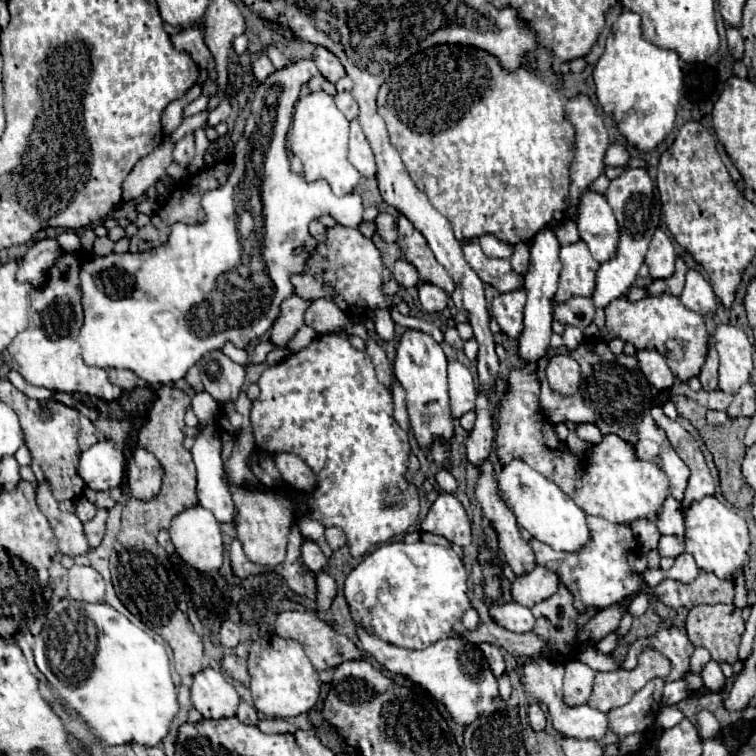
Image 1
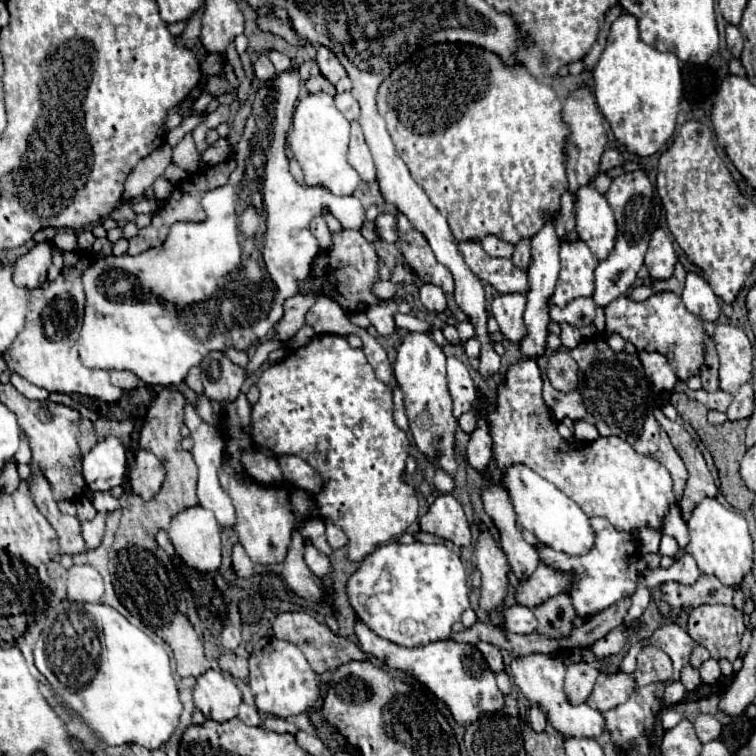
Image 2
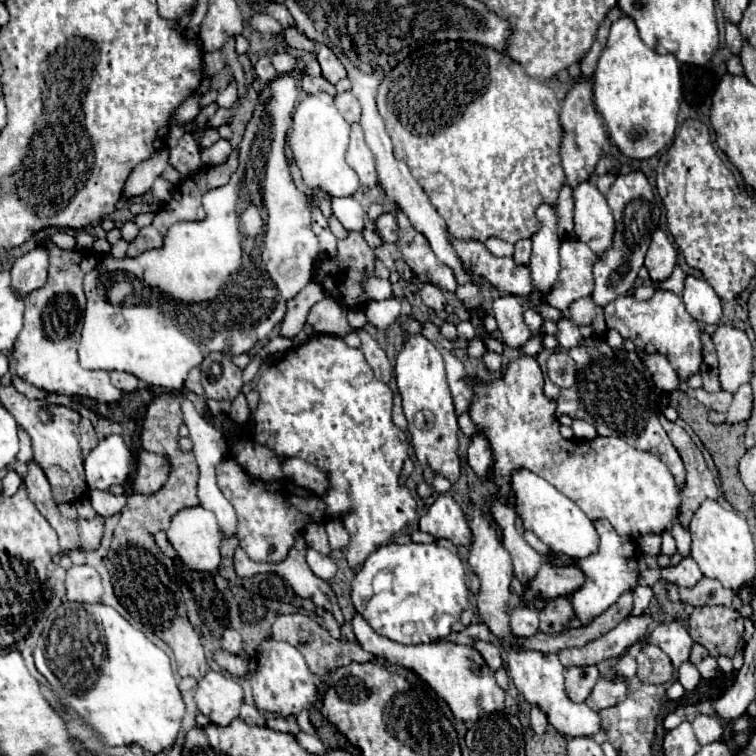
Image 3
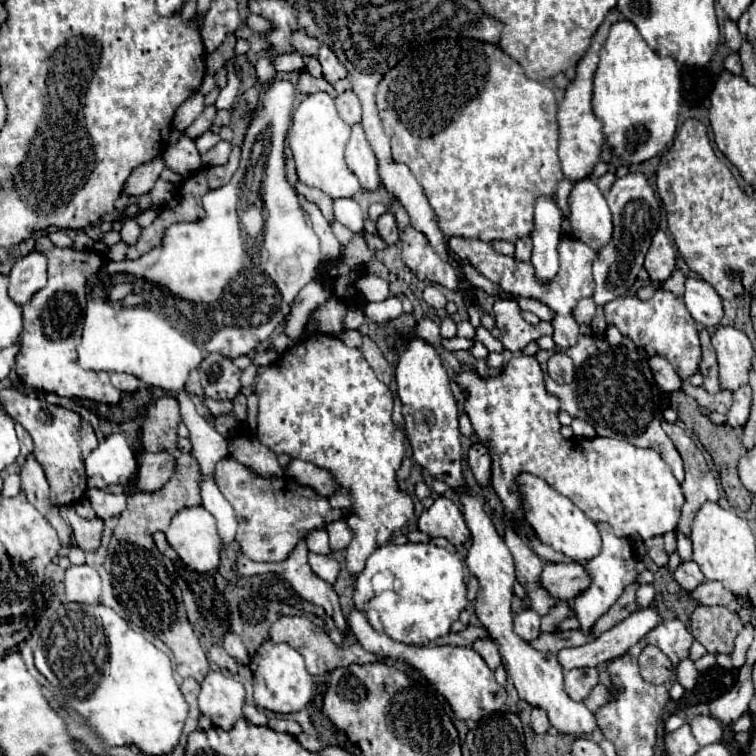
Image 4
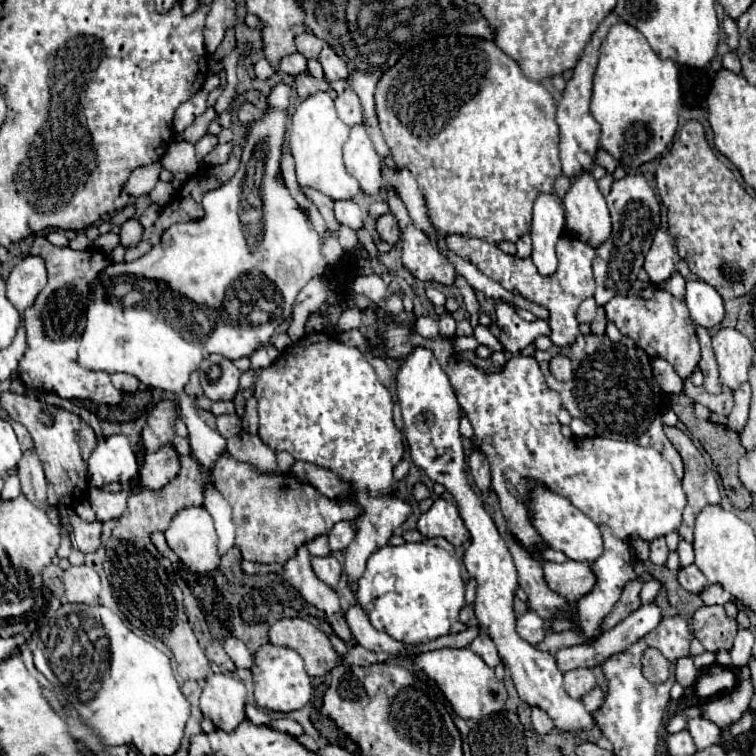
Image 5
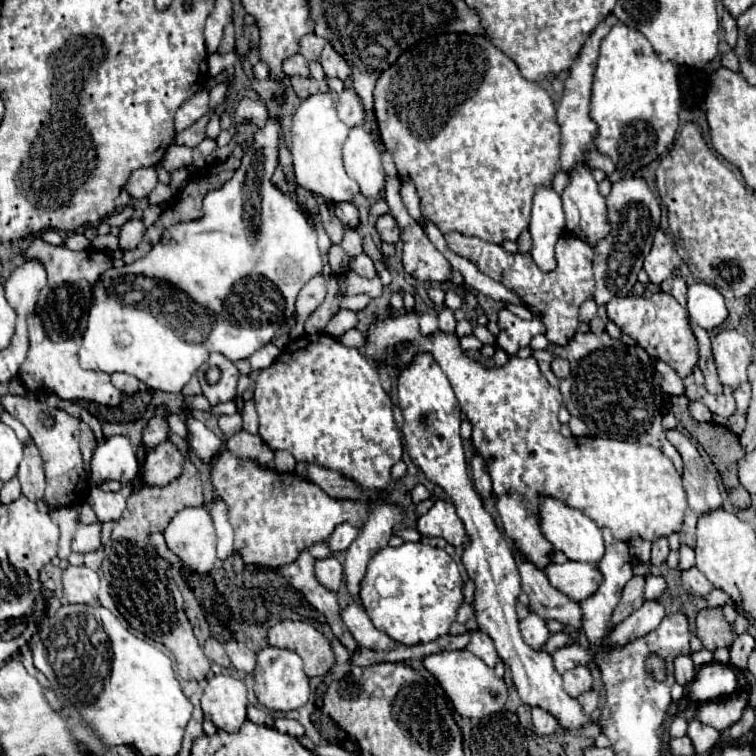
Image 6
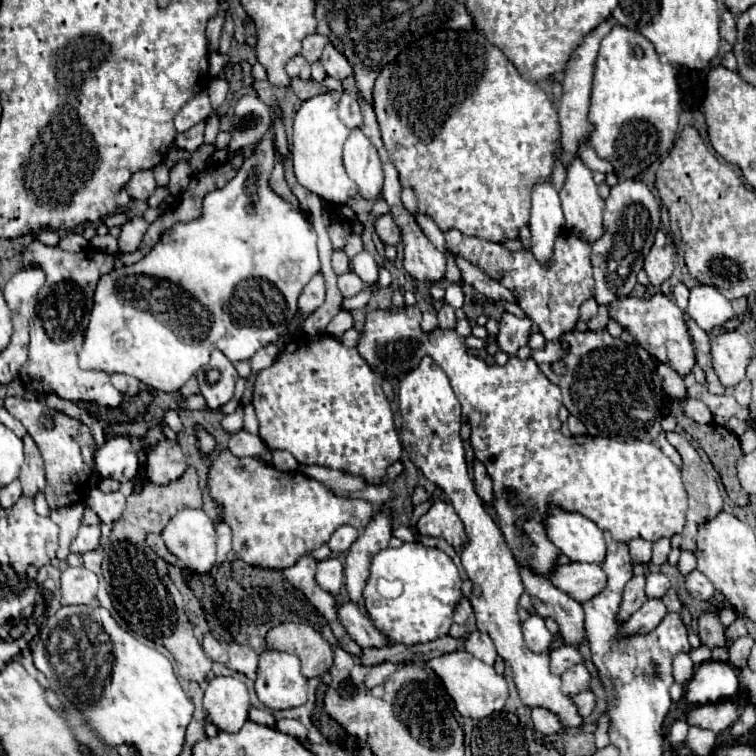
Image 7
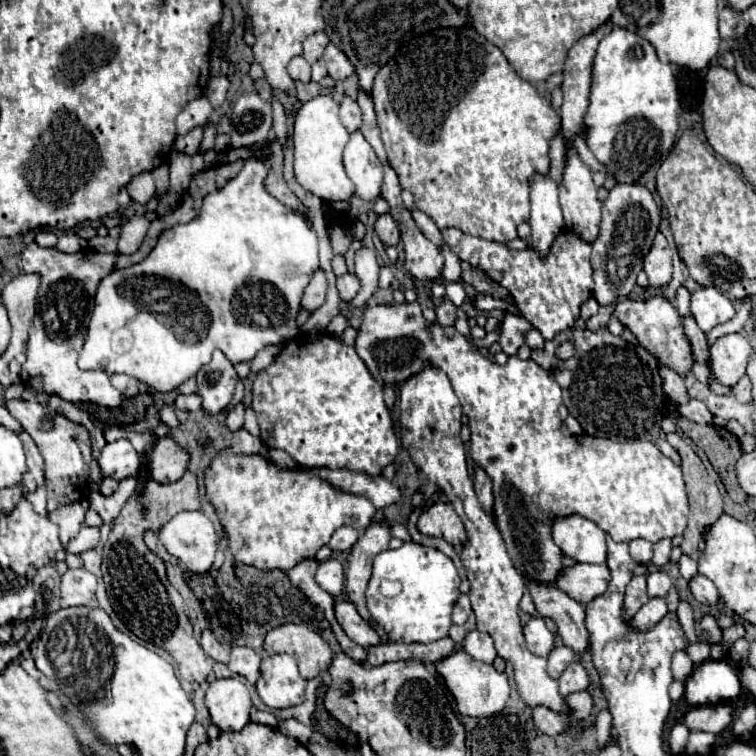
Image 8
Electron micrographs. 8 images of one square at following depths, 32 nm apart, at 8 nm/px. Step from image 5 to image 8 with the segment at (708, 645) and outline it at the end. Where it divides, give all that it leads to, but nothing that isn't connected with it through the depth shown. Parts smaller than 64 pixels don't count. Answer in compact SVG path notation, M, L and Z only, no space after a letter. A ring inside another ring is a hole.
M704 616L702 622L700 622L700 628L702 628L704 638L706 638L710 644L720 644L720 642L722 642L722 630L720 630L718 622L716 622L712 616Z

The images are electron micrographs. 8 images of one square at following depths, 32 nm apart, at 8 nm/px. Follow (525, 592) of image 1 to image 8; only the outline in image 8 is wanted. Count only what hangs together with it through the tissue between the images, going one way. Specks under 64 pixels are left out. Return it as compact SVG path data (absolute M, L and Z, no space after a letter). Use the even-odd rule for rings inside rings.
M576 564L572 568L564 568L556 580L556 586L568 592L568 596L572 596L576 602L586 604L606 592L608 580L610 572L606 564Z

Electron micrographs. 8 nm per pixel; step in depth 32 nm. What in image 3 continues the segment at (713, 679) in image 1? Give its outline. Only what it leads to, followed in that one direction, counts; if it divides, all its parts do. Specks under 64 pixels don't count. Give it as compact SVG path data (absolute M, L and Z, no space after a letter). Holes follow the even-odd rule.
M706 656L704 660L700 660L696 664L696 668L702 674L702 678L706 678L706 680L708 678L714 678L718 674L718 664L716 664L716 658L714 656Z

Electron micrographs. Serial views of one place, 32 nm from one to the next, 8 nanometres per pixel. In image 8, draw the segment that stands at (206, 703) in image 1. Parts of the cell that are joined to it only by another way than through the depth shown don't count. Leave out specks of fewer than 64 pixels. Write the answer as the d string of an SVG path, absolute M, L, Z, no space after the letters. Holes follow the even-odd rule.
M236 678L214 680L206 692L206 706L222 732L240 732L250 722L250 694L244 682Z

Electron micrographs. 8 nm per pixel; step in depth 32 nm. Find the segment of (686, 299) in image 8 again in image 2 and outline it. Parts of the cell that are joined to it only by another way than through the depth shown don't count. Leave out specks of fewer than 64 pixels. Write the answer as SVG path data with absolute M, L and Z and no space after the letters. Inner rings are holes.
M678 262L676 264L676 270L674 274L668 278L668 280L660 280L660 282L654 282L654 292L674 292L674 294L680 294L684 290L684 278L686 278L686 270L682 268L682 264Z

